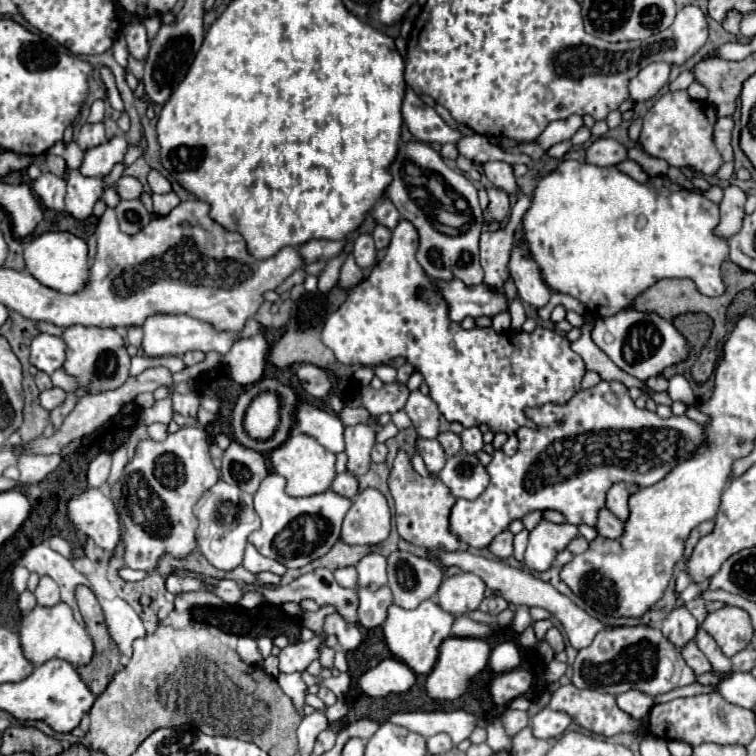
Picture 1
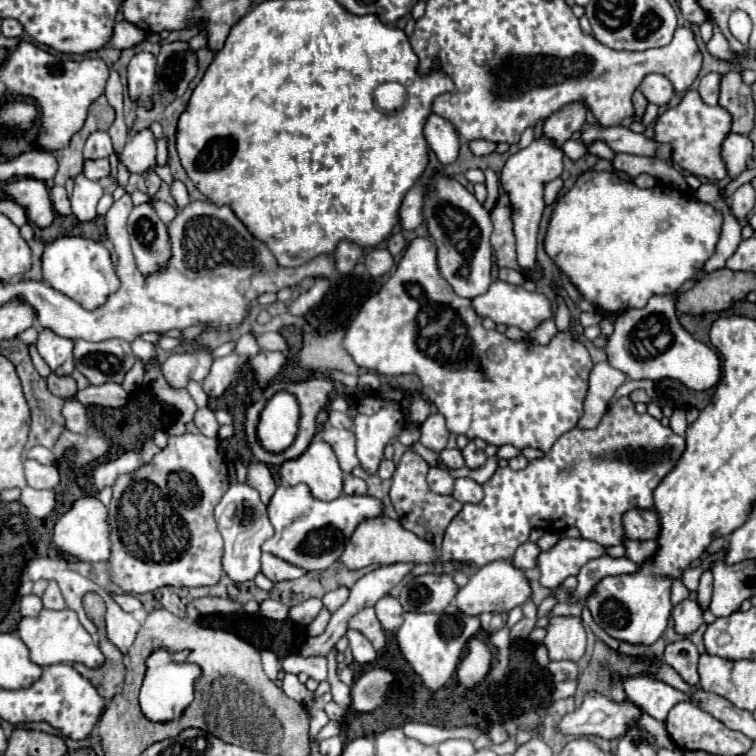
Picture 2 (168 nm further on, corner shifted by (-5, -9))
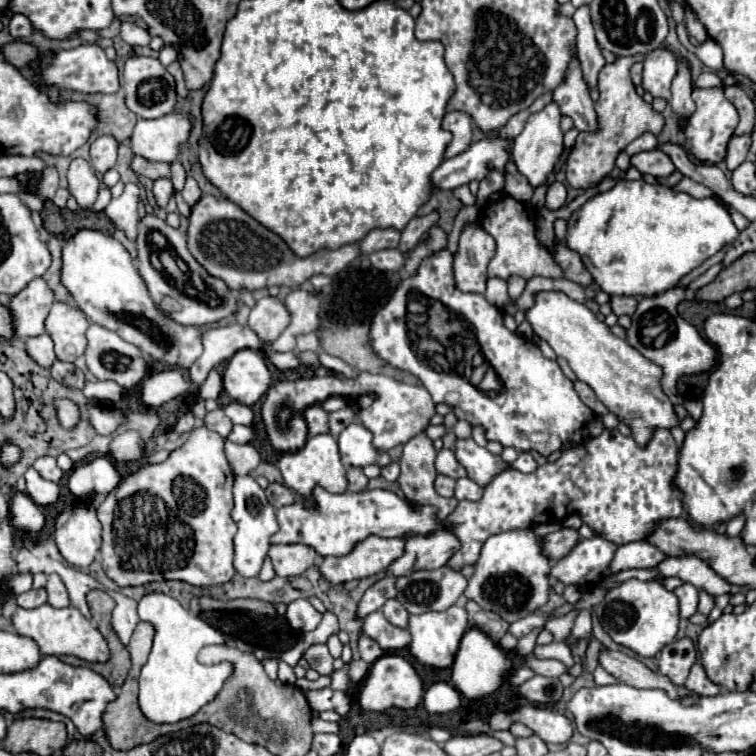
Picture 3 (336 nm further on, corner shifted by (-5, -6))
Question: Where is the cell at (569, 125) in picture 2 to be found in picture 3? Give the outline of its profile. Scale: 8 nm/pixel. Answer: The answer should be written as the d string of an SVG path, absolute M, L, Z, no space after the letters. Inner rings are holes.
M580 6L574 16L572 16L576 28L578 28L578 38L576 38L576 52L578 52L578 60L582 64L582 74L584 80L588 84L590 90L596 88L596 80L598 80L598 72L604 66L604 58L600 52L600 46L594 38L594 28L590 22L590 10L588 6Z

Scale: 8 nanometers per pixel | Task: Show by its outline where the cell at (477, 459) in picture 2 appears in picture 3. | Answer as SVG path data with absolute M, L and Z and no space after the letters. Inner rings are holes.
M472 438L458 440L456 458L466 468L468 478L472 478L480 486L486 486L494 478L494 474L506 468L500 456L494 456L486 448L480 448Z

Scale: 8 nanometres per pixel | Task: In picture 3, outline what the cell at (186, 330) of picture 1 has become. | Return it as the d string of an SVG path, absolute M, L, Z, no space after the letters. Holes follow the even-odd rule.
M310 332L310 334L302 334L302 336L298 336L298 340L296 340L296 348L298 348L298 350L320 350L318 334Z

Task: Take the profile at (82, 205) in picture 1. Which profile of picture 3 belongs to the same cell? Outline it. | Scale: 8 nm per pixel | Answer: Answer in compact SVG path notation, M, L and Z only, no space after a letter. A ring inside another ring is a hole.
M74 158L70 168L68 168L68 190L80 208L92 208L92 204L96 202L98 196L98 178L94 174L94 170L90 168L90 164L82 158Z

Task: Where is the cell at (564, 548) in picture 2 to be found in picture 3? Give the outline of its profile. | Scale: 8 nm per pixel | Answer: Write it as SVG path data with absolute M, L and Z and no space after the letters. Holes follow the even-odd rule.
M594 536L590 540L580 540L570 550L570 556L564 556L552 566L550 576L564 584L576 584L584 588L588 586L588 576L592 572L592 584L596 584L606 576L608 572L606 568L614 558L614 552L616 546L600 536Z

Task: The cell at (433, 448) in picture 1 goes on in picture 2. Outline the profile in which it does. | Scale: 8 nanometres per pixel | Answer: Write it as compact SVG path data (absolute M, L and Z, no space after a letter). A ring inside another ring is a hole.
M432 467L428 473L428 483L430 489L438 495L452 495L452 487L454 487L454 479L448 475L446 469L440 467Z

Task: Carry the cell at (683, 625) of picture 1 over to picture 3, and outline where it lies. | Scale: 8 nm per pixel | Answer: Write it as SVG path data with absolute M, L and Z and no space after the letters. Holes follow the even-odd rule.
M684 584L684 586L676 588L674 594L680 600L680 616L682 618L694 616L698 610L698 588L694 588L692 584Z

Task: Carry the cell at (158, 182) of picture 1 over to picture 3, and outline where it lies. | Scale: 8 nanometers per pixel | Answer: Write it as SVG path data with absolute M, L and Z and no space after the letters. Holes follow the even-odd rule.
M186 178L184 190L182 190L182 198L186 200L186 204L188 204L188 206L194 206L194 204L200 200L200 196L202 196L202 192L200 192L196 180L194 180L194 178Z

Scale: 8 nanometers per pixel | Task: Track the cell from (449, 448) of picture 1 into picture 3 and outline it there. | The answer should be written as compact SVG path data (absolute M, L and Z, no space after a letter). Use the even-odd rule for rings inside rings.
M442 448L442 450L438 452L438 456L436 456L436 470L438 470L440 474L446 474L446 476L454 478L454 480L466 476L466 468L456 460L454 452L448 450L448 448Z

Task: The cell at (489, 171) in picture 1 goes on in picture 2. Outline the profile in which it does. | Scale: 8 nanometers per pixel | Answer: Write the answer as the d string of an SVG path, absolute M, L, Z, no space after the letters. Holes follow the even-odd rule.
M548 137L534 139L526 149L520 149L518 153L510 155L504 169L500 183L504 191L510 195L512 211L514 211L514 235L516 235L516 253L518 253L518 265L524 269L532 269L536 263L536 235L538 225L544 211L544 185L562 173L562 149L556 147L556 143Z

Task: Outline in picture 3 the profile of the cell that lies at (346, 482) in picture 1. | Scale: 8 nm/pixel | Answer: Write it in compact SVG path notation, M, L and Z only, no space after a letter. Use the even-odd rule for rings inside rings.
M348 468L346 478L348 478L348 490L350 492L362 492L368 484L368 478L364 476L362 468Z

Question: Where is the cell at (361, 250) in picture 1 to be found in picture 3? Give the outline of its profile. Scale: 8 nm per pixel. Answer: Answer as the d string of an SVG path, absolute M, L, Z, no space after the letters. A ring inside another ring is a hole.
M378 250L372 252L368 258L374 268L386 272L398 272L404 266L404 256L398 250Z

